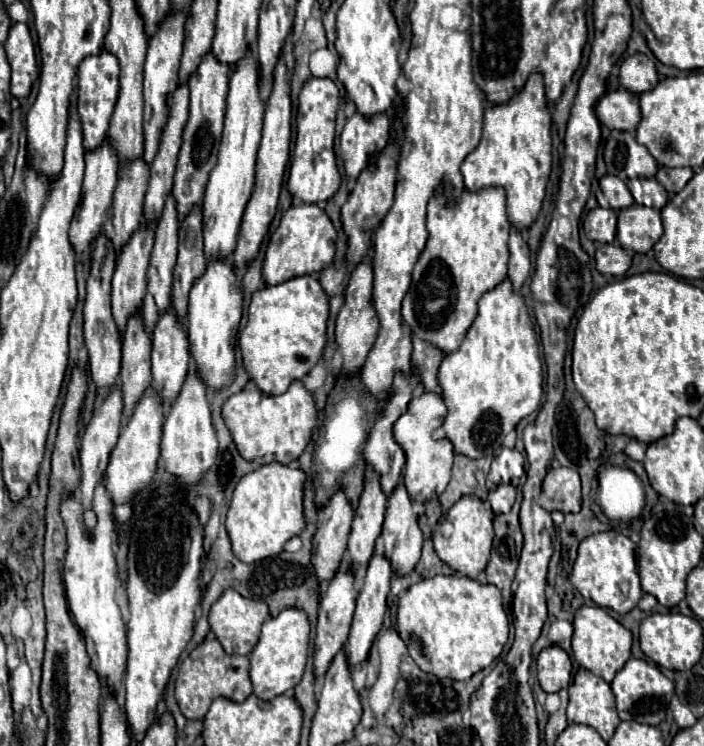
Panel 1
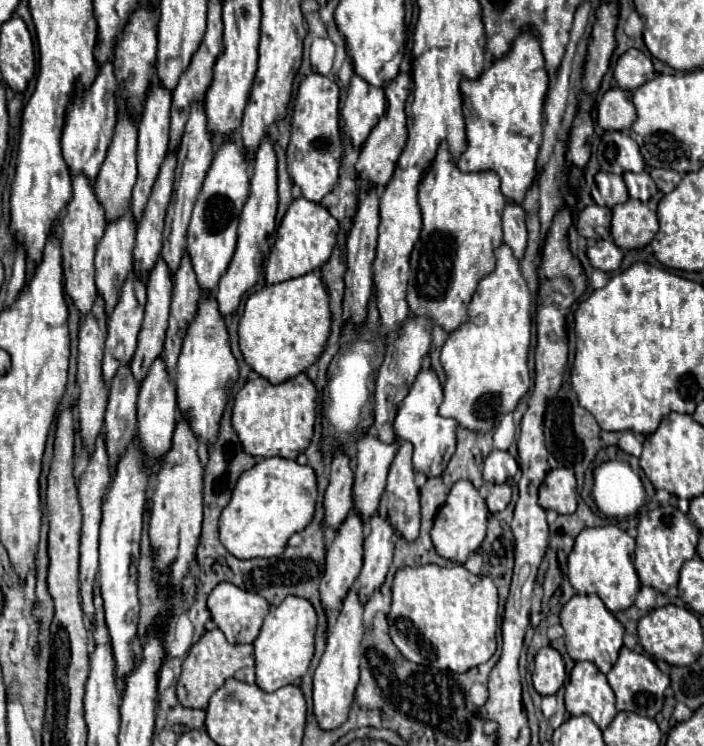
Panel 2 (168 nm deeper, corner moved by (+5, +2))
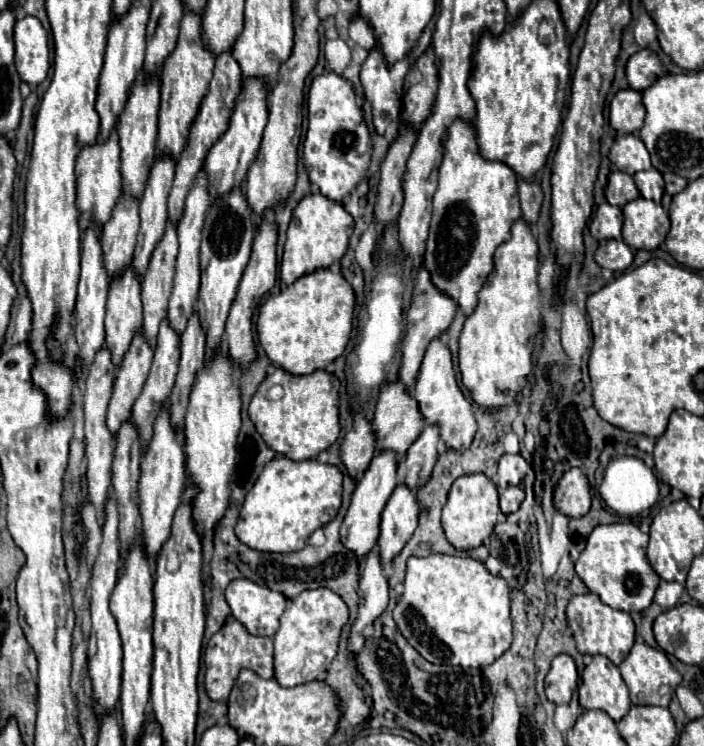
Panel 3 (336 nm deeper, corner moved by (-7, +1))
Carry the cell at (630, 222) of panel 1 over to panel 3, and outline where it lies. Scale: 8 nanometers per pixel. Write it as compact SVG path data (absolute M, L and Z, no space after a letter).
M638 196L636 200L628 202L622 212L622 238L630 248L656 250L664 242L670 230L670 220L668 212L660 204Z

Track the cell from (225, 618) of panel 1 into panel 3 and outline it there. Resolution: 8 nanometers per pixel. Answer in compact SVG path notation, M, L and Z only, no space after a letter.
M246 578L230 582L226 588L226 600L232 608L232 616L242 622L250 634L258 636L276 634L278 620L288 604L284 594L258 586Z

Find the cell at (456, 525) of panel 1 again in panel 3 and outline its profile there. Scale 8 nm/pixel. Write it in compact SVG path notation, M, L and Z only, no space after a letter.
M466 474L456 478L448 492L448 502L442 510L442 528L456 550L472 550L482 546L484 540L494 532L498 512L498 490L494 482L484 474Z

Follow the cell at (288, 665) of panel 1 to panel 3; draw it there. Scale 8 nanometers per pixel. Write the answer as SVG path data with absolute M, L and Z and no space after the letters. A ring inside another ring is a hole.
M330 588L304 590L298 598L294 598L280 618L280 628L274 636L274 670L276 680L284 688L292 688L298 684L306 684L316 680L320 672L328 668L338 652L338 642L342 628L350 618L346 602ZM316 656L316 658L314 658ZM308 658L308 676L302 674Z

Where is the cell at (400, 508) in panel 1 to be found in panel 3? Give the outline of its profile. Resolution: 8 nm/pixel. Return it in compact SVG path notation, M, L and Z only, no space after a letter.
M428 424L424 426L422 434L414 440L414 444L408 448L404 458L408 472L404 482L410 488L420 488L432 474L432 468L438 458L438 442L440 442L438 424Z

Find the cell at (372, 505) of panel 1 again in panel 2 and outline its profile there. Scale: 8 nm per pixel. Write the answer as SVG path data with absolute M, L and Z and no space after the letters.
M366 435L358 441L356 455L356 479L354 479L354 509L368 521L378 513L378 503L384 493L386 475L396 455L398 443L384 445L374 435Z

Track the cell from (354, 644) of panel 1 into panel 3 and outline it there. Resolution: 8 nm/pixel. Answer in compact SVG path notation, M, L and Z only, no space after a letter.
M406 484L398 486L386 502L380 518L378 550L382 560L394 560L404 548L418 526L418 514L420 506L416 500L416 490L408 488Z

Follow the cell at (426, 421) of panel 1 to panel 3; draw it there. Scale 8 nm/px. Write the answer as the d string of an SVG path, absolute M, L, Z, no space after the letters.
M434 338L424 354L424 360L422 360L422 366L420 366L420 372L416 378L416 386L414 386L414 398L420 404L420 412L422 412L424 420L436 422L440 426L440 436L442 436L442 440L446 440L448 448L452 448L456 452L464 452L472 444L472 438L476 434L474 410L456 382L452 354L450 354L448 344L442 338Z

